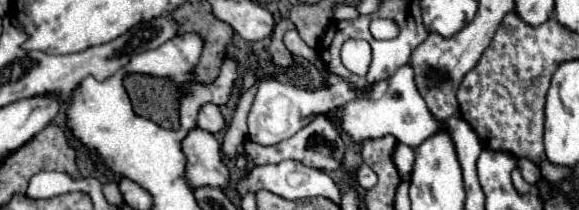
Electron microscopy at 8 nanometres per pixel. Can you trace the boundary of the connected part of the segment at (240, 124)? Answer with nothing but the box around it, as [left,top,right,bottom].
[222,78,266,158]

